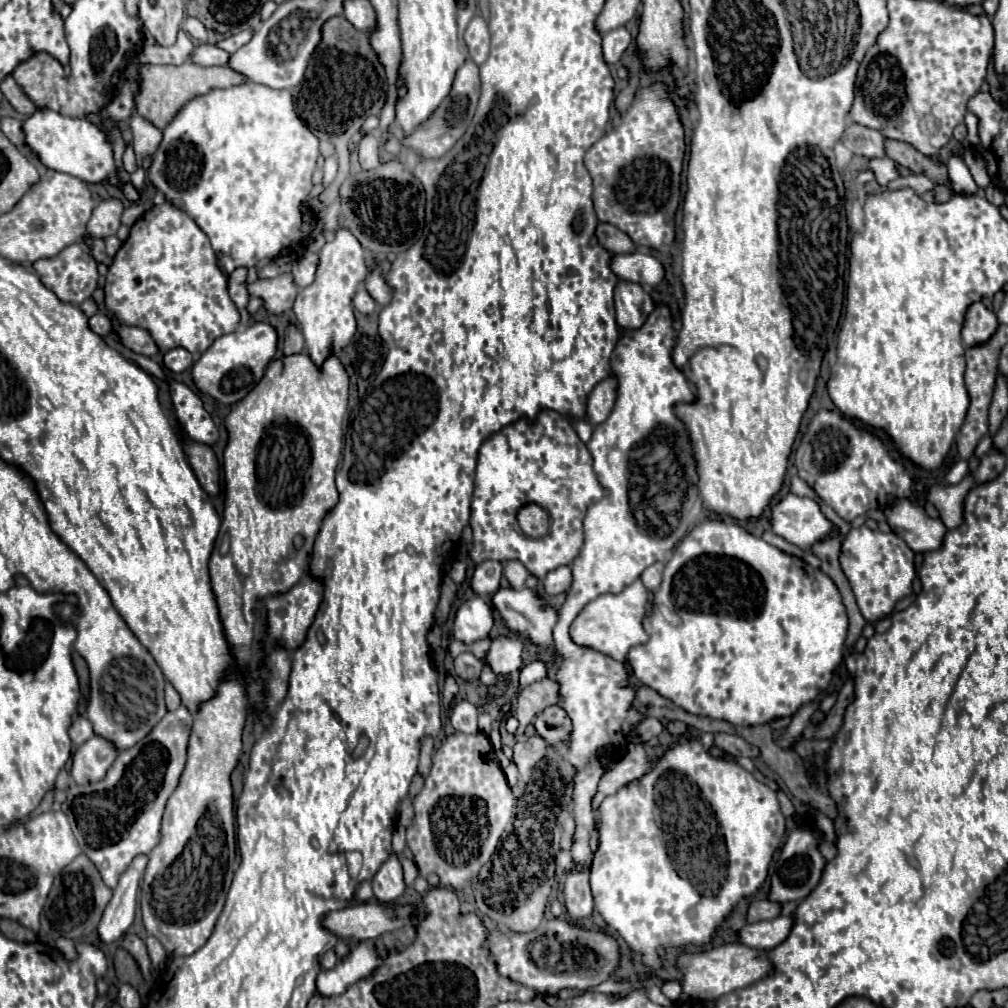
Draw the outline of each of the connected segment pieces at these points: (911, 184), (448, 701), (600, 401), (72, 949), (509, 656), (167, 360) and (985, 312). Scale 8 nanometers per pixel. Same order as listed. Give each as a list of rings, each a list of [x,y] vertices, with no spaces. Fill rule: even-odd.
[[[904,175],[904,177],[898,177],[898,179],[890,181],[886,185],[886,189],[890,189],[890,191],[894,191],[894,189],[912,189],[918,195],[922,195],[922,193],[932,191],[934,183],[924,175]]]
[[[447,674],[445,676],[444,684],[442,687],[442,698],[446,710],[451,709],[453,701],[458,691],[459,688],[455,679],[450,674]]]
[[[608,377],[600,381],[586,399],[586,419],[592,425],[600,425],[612,411],[616,399],[616,379]]]
[[[60,937],[55,942],[55,948],[62,953],[62,955],[69,959],[73,960],[77,956],[76,946],[74,941],[66,937]]]
[[[498,637],[492,639],[490,649],[486,653],[486,665],[496,675],[508,675],[514,671],[520,671],[522,667],[522,649],[524,643],[518,637]]]
[[[176,347],[164,353],[164,367],[174,373],[182,373],[190,365],[192,365],[192,355],[182,347]]]
[[[982,301],[972,303],[964,315],[964,327],[962,327],[964,347],[974,347],[974,345],[986,343],[990,339],[992,331],[996,331],[996,327],[998,327],[996,315]]]

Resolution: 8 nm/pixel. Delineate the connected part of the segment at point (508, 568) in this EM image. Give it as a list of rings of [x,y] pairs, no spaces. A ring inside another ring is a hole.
[[[510,559],[510,561],[504,563],[504,575],[506,575],[506,579],[510,581],[512,587],[524,587],[528,571],[526,571],[526,567],[520,561]]]

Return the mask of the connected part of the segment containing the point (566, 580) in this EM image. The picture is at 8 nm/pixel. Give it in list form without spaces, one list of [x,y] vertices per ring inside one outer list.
[[[558,567],[556,571],[550,571],[544,579],[544,591],[546,595],[558,595],[568,591],[572,585],[572,569],[570,567]]]

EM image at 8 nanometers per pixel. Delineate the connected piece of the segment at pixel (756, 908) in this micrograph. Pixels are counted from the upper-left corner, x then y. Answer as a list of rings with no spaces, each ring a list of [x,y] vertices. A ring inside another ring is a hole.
[[[768,899],[764,901],[752,901],[748,905],[748,915],[746,921],[748,923],[756,923],[756,921],[764,921],[764,919],[774,919],[776,915],[780,915],[780,903],[772,903]]]

